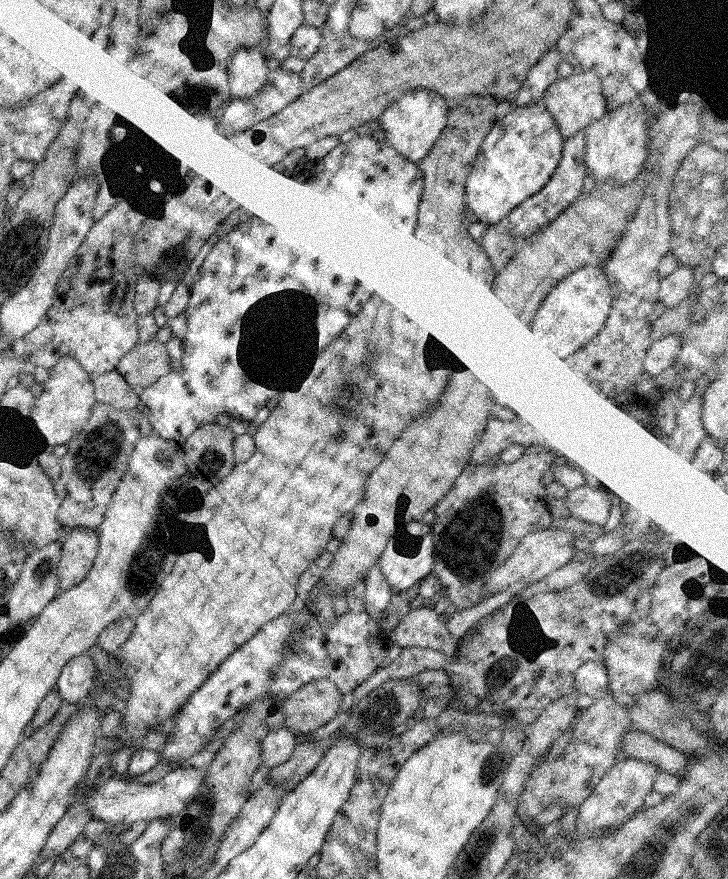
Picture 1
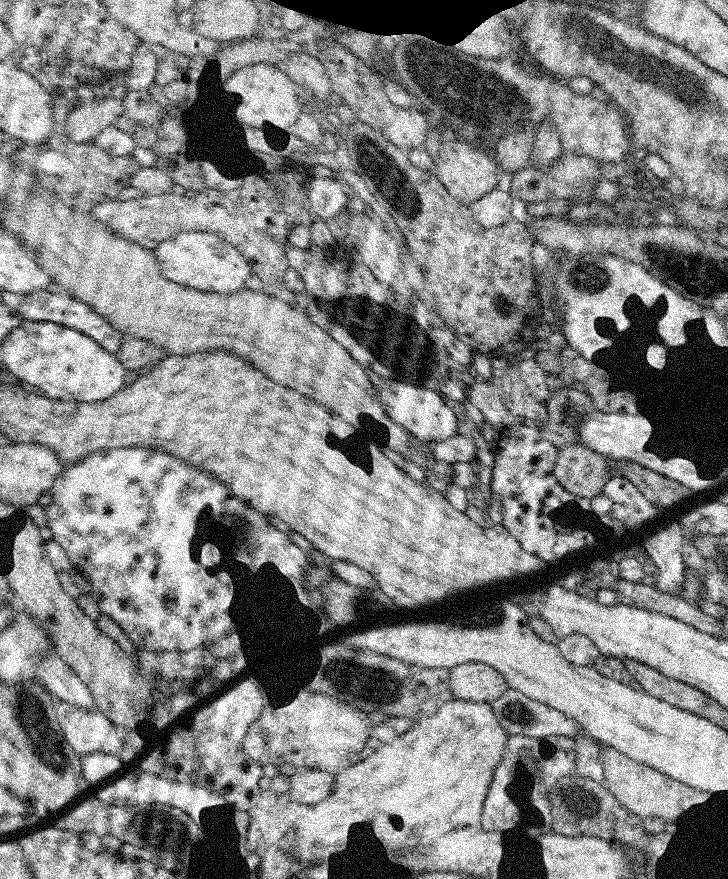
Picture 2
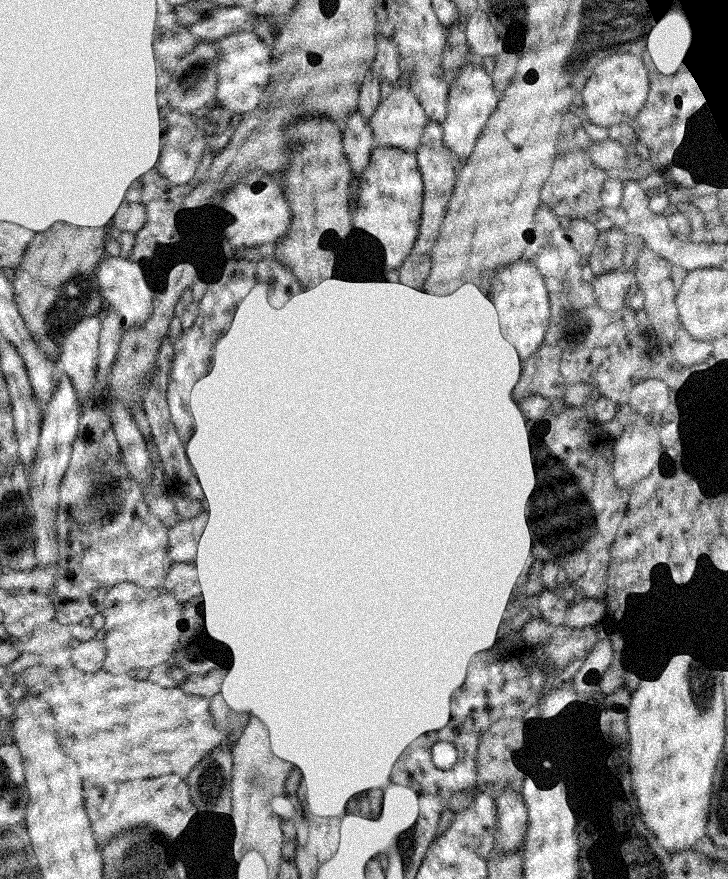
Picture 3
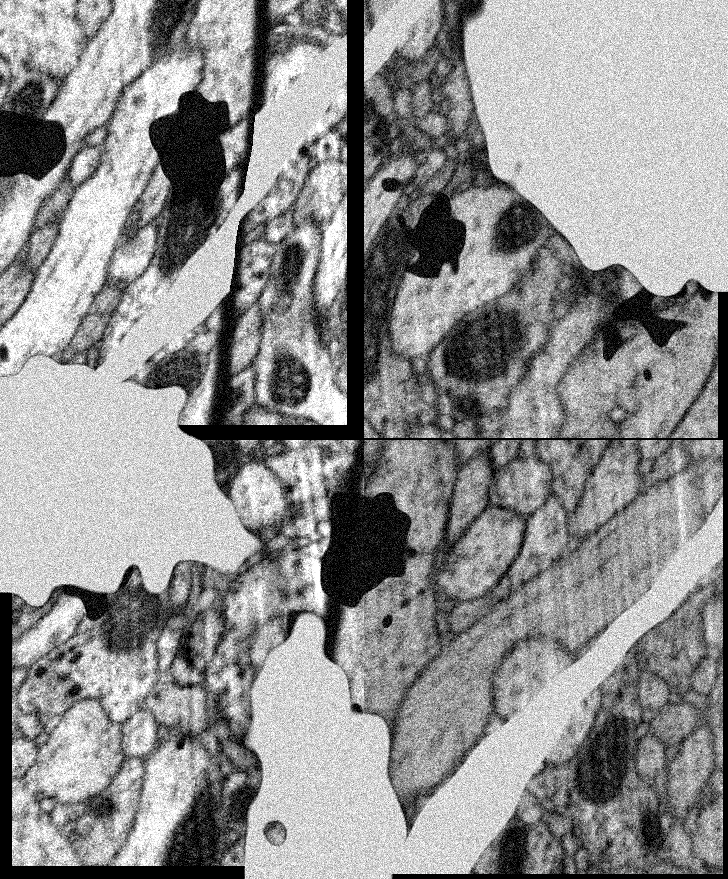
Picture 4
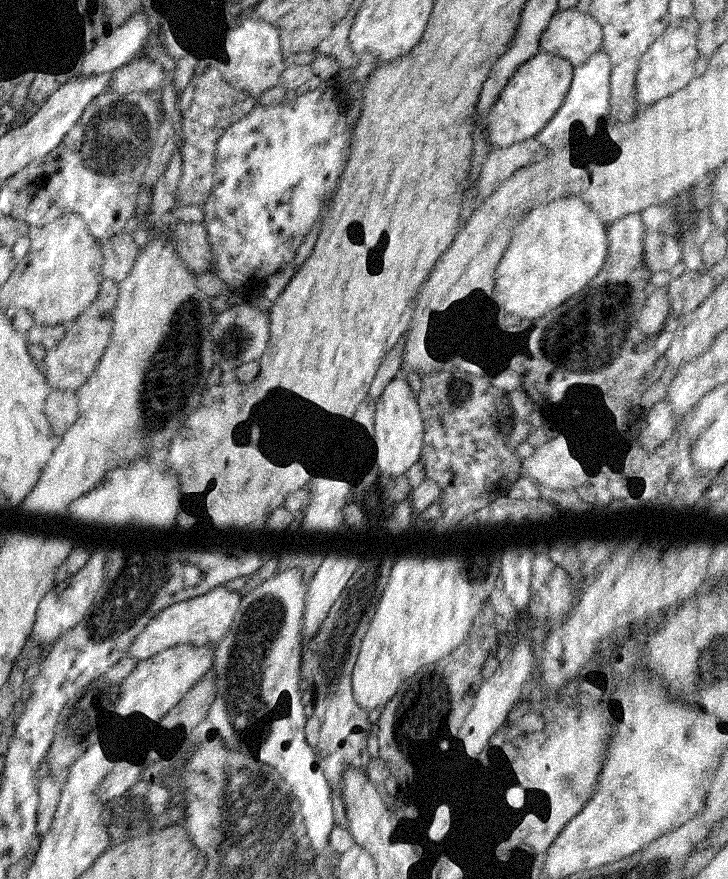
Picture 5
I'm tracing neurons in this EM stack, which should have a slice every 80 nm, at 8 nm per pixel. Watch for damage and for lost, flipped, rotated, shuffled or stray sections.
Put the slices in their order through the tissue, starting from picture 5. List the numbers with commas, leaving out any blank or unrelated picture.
5, 4, 3, 2, 1

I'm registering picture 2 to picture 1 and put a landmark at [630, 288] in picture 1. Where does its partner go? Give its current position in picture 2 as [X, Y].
[167, 222]

